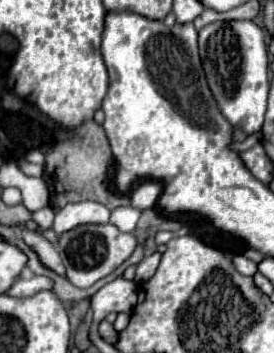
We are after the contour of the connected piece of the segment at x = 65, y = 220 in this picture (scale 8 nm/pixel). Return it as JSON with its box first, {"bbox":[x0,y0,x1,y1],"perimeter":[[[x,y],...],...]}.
{"bbox":[52,201,110,233],"perimeter":[[[96,201],[68,203],[66,209],[62,209],[56,215],[52,229],[56,233],[64,233],[64,231],[70,231],[84,223],[106,223],[108,217],[110,217],[110,211],[102,203],[96,203]]]}

